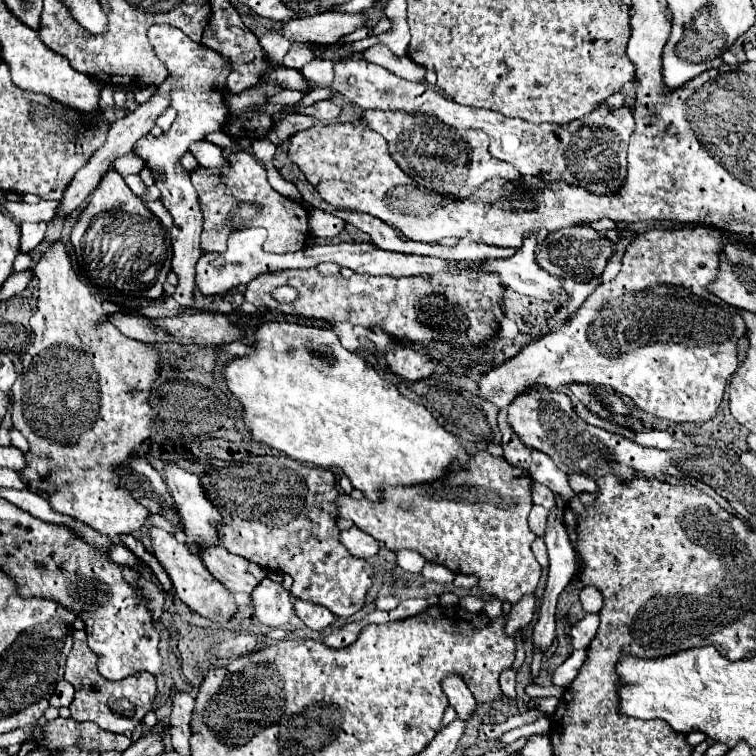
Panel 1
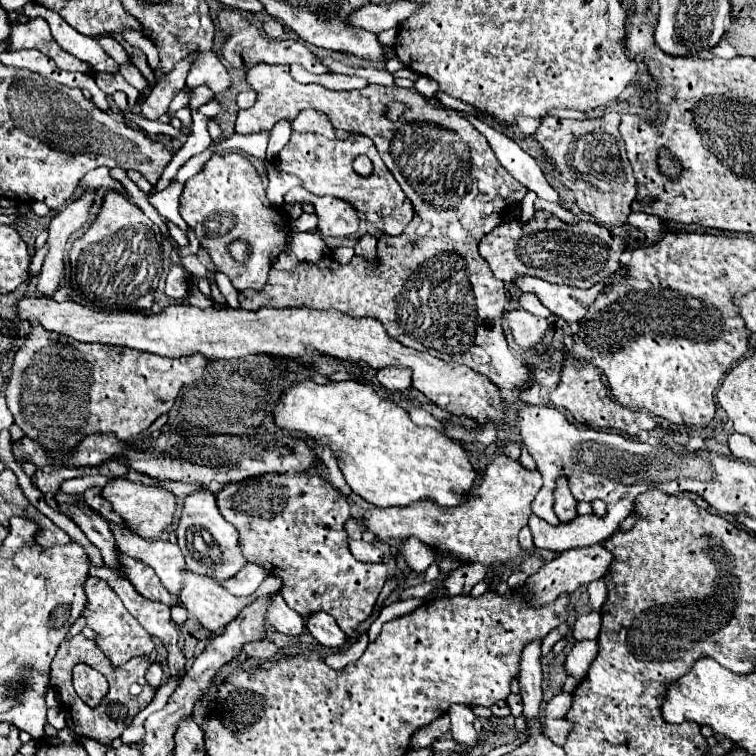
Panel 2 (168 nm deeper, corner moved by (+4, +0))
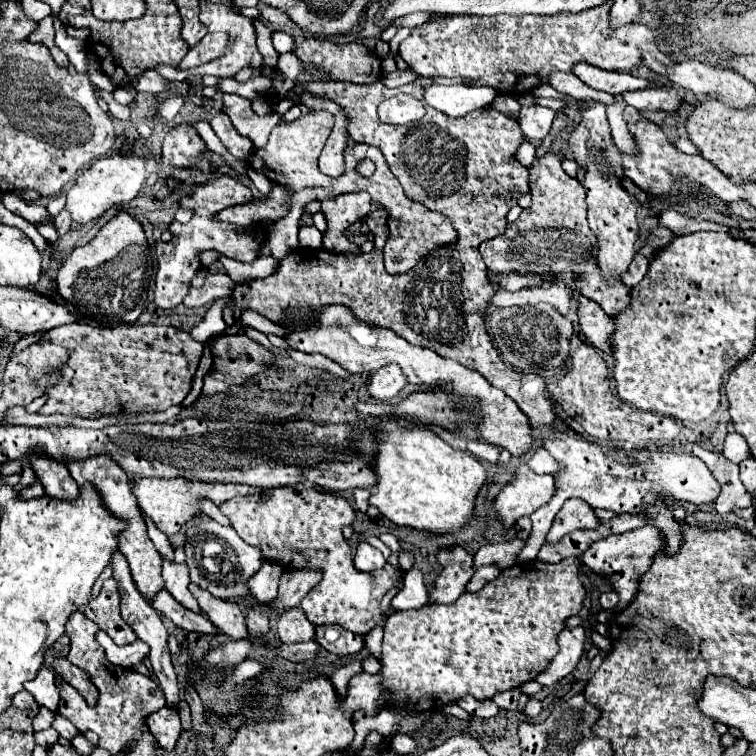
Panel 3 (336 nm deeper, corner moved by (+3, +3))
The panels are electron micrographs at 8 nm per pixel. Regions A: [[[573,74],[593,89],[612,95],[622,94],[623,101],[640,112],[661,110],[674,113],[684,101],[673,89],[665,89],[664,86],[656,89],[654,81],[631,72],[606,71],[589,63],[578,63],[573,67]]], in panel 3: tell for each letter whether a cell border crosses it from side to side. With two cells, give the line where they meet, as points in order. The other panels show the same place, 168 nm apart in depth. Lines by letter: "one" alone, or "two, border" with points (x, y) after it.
A: two, border (655, 84), (643, 89), (625, 91), (622, 94)

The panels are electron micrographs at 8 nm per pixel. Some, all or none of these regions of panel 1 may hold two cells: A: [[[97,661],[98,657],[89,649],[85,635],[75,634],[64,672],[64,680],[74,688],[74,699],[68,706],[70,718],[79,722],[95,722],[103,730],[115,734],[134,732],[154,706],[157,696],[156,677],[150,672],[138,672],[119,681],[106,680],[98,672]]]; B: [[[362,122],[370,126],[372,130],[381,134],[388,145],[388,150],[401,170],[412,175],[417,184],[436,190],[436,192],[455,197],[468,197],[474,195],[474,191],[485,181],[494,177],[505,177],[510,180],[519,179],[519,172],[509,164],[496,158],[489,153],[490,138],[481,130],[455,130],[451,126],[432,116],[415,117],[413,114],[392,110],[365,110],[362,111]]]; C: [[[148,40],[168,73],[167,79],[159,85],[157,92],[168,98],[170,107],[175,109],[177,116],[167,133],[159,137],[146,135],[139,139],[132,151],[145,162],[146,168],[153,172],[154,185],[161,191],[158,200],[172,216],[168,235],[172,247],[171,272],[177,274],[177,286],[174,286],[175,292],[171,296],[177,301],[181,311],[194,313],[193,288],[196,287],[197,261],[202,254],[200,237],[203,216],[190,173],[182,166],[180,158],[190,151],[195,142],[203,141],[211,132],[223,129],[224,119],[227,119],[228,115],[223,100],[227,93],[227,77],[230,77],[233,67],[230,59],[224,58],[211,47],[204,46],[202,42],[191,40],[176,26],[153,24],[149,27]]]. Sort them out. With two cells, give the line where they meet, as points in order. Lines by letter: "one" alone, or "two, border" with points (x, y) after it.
A: one
B: one
C: one

